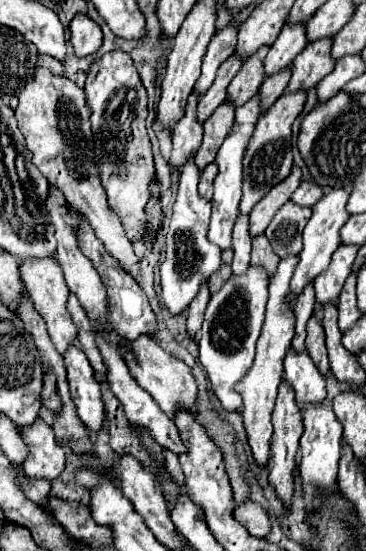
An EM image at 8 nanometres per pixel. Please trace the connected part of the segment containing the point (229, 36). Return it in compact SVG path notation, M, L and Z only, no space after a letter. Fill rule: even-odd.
M228 25L228 27L220 29L212 37L212 41L210 41L210 45L206 49L206 55L202 59L202 75L196 81L196 85L194 85L194 93L196 95L204 95L208 91L208 87L212 85L212 81L216 77L216 71L218 71L220 63L230 57L230 51L234 51L236 31L238 31L236 27Z

